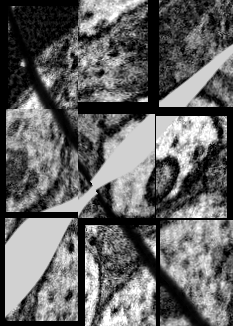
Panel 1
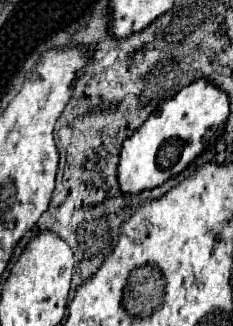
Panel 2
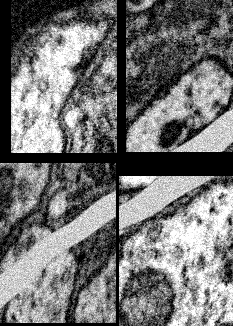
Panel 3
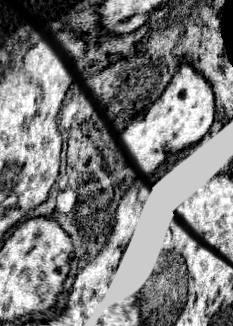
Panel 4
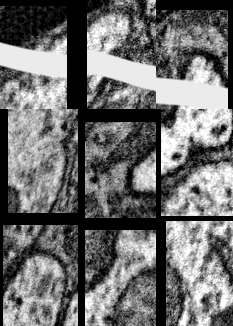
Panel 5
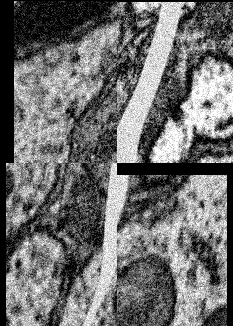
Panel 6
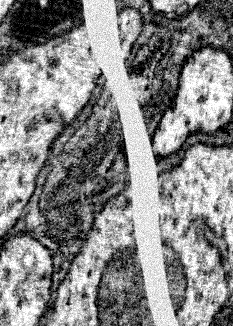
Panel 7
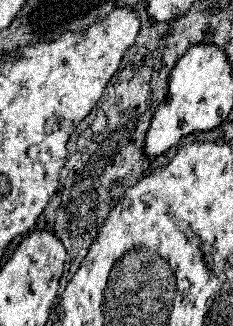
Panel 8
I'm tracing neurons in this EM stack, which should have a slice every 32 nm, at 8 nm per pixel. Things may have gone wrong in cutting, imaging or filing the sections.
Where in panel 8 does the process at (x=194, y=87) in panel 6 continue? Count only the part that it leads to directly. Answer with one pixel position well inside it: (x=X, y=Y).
(x=202, y=89)

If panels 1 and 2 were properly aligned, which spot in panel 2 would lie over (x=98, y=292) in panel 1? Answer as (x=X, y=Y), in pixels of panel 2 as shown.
(x=70, y=286)

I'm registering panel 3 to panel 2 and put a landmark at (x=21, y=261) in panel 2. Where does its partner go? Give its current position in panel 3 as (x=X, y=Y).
(x=14, y=250)

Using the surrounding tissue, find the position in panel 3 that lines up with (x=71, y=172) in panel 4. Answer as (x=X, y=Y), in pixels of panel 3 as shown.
(x=63, y=178)

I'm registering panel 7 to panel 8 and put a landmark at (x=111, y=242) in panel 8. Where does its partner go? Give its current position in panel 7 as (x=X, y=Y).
(x=99, y=244)

